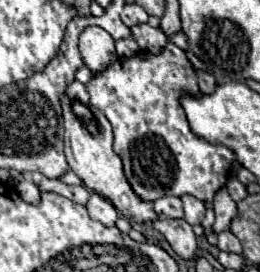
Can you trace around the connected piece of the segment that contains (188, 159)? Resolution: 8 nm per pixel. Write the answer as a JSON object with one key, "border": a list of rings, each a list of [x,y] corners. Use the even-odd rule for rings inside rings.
{"border":[[[172,42],[166,44],[166,48],[160,54],[150,54],[150,52],[140,52],[134,58],[120,58],[116,60],[110,68],[104,72],[96,74],[88,84],[88,94],[90,94],[90,104],[96,106],[104,116],[110,120],[114,128],[114,150],[124,162],[124,174],[134,188],[134,192],[148,202],[154,202],[160,196],[182,196],[182,194],[192,194],[200,198],[202,202],[210,202],[214,194],[226,186],[228,174],[230,174],[230,164],[234,160],[234,152],[228,146],[222,144],[212,144],[200,136],[196,136],[188,124],[186,112],[182,110],[180,98],[194,96],[200,98],[198,90],[198,80],[196,80],[196,70],[188,62],[184,50],[174,46]],[[164,144],[170,148],[170,152],[164,152]]]}

